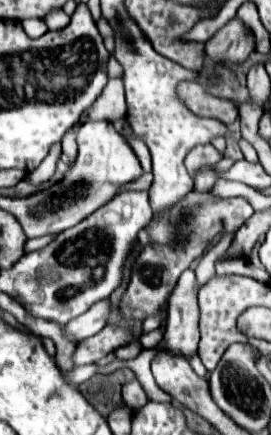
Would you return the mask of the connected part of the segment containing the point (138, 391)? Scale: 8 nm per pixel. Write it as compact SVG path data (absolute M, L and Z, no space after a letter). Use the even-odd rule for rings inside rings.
M130 380L130 382L126 382L124 386L122 386L122 398L124 398L124 402L130 406L130 408L142 408L146 402L148 402L148 398L146 398L146 394L144 394L144 388L140 386L140 382L138 380Z

